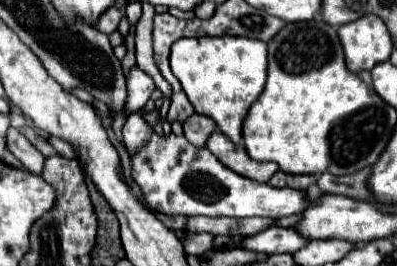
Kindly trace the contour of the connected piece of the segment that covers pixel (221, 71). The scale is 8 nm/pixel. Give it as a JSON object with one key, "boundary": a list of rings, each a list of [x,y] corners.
{"boundary":[[[243,36],[183,38],[171,48],[171,70],[181,82],[195,112],[213,118],[231,142],[241,144],[243,118],[265,88],[267,44]]]}

